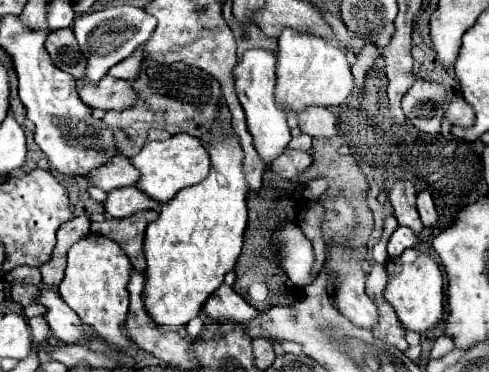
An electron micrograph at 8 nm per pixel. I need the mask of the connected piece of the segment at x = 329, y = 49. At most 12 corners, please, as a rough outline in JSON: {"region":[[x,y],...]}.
{"region":[[284,29],[276,105],[300,113],[342,105],[352,89],[344,51]]}

